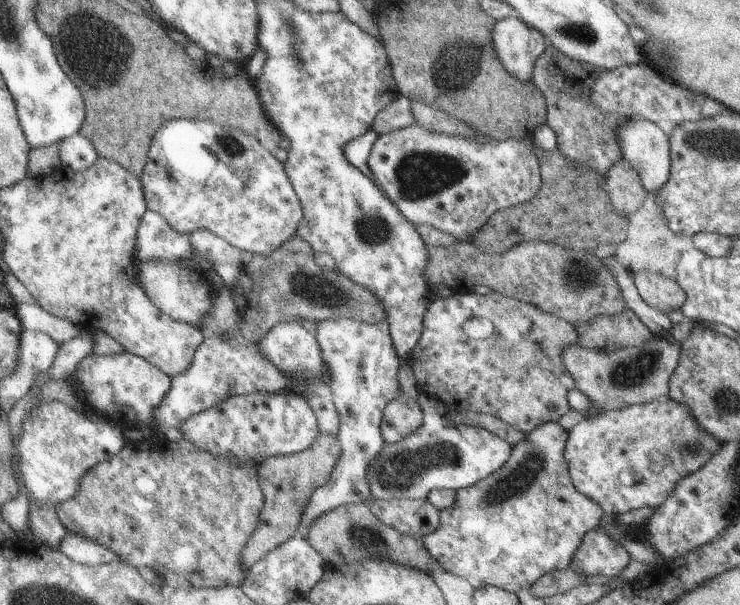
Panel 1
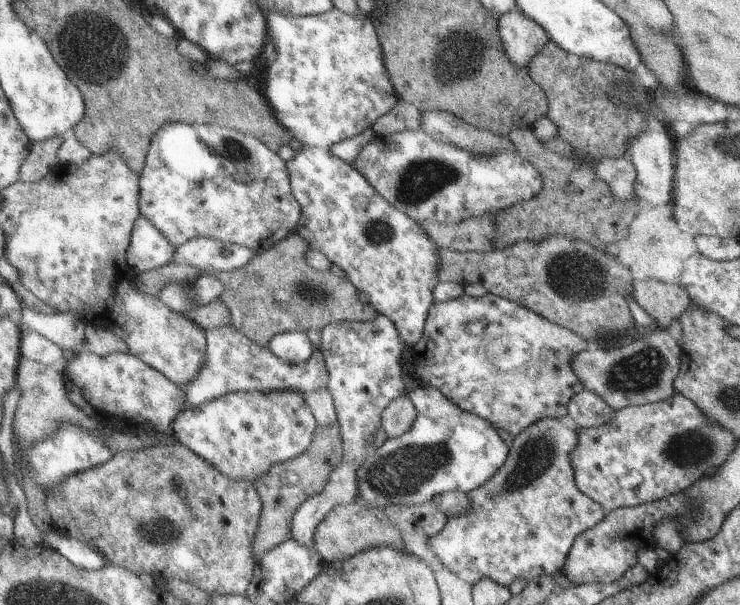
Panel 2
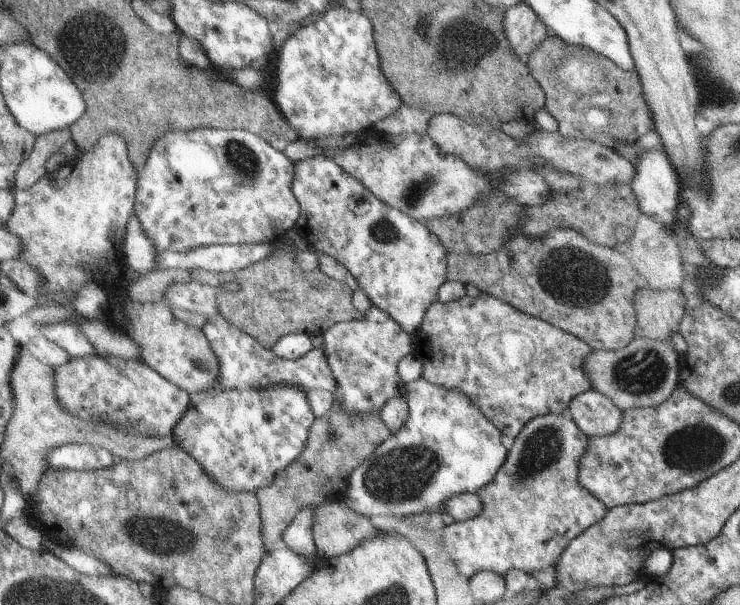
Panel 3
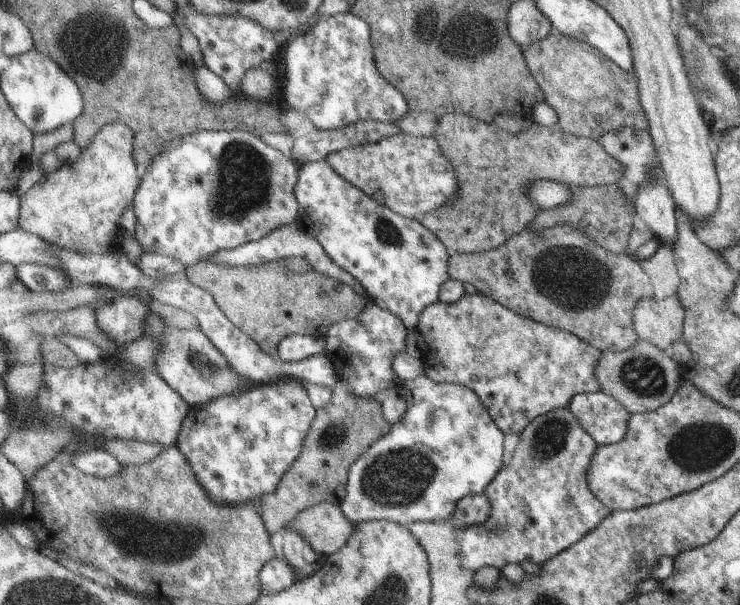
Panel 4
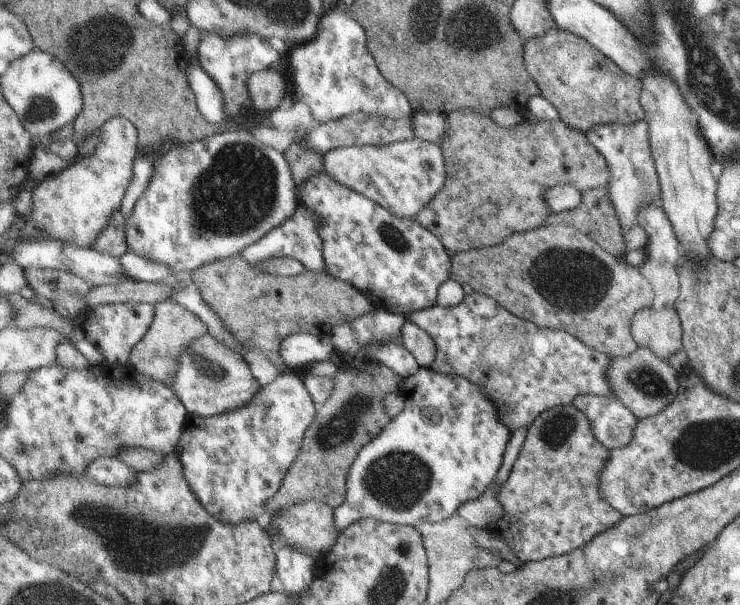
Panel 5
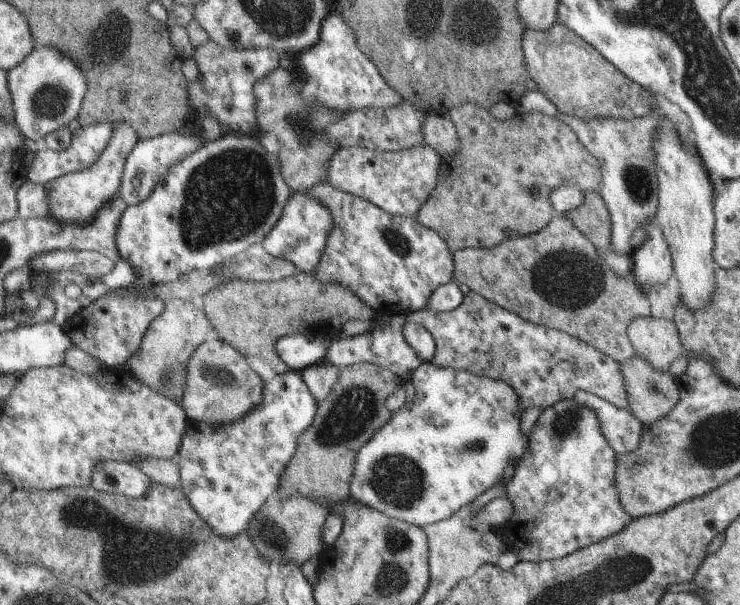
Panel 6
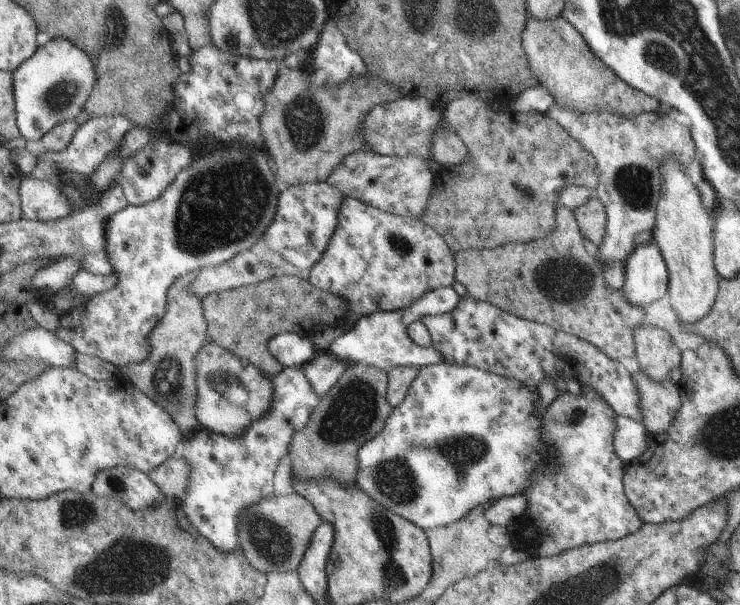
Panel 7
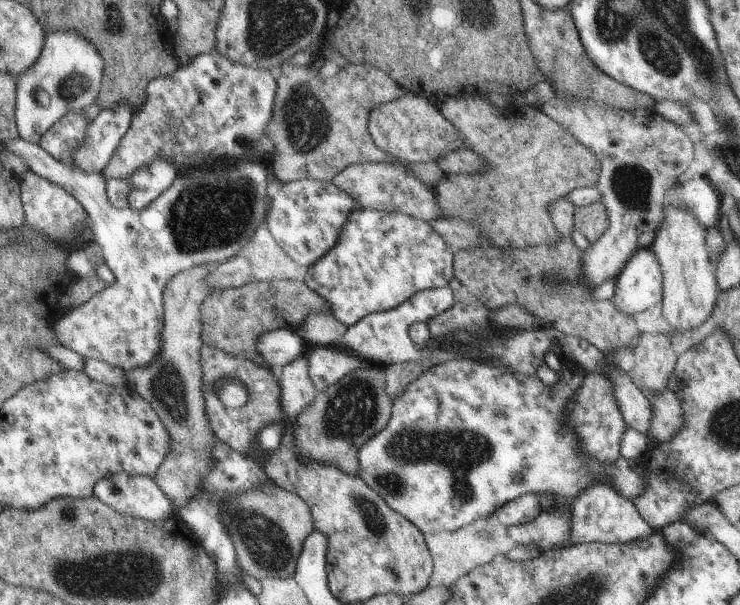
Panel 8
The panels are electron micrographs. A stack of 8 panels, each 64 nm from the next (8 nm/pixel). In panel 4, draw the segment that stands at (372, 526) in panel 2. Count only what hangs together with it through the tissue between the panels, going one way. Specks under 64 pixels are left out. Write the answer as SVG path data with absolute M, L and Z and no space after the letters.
M325 502L298 513L290 528L300 533L323 559L342 549L358 526L343 514L339 504Z

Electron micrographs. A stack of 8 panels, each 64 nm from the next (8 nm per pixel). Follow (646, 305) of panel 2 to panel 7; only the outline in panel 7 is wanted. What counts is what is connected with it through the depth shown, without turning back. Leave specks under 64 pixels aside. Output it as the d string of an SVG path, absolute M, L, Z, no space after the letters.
M642 324L635 328L635 341L639 357L635 367L649 379L665 381L672 368L681 364L681 351L668 331Z

